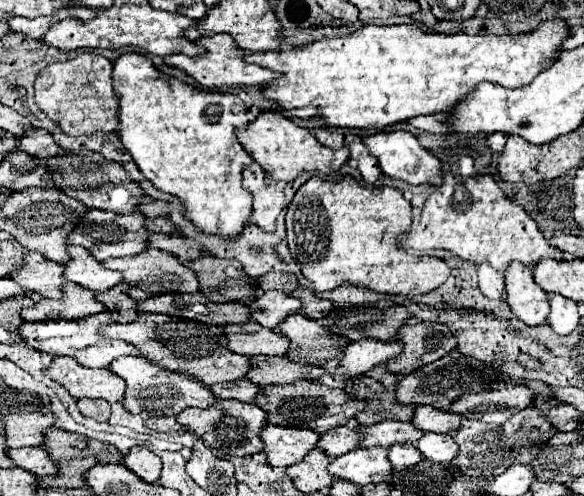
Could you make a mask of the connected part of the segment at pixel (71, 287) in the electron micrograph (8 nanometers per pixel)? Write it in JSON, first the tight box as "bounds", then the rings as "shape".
{"bounds":[21,282,105,322],"shape":[[[63,282],[63,296],[59,300],[39,298],[35,306],[21,310],[21,318],[25,322],[41,322],[45,318],[87,318],[89,314],[99,314],[105,308],[95,300],[91,290],[83,286],[75,286],[73,282]]]}

